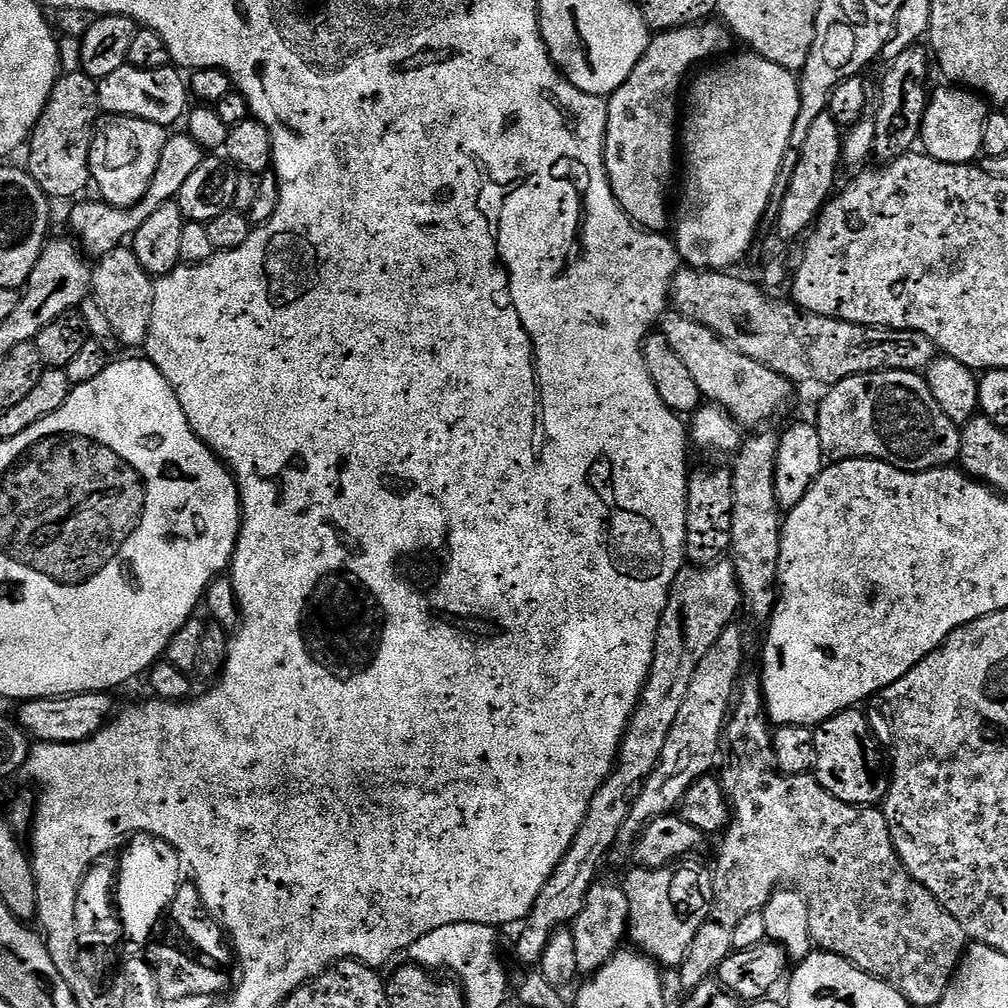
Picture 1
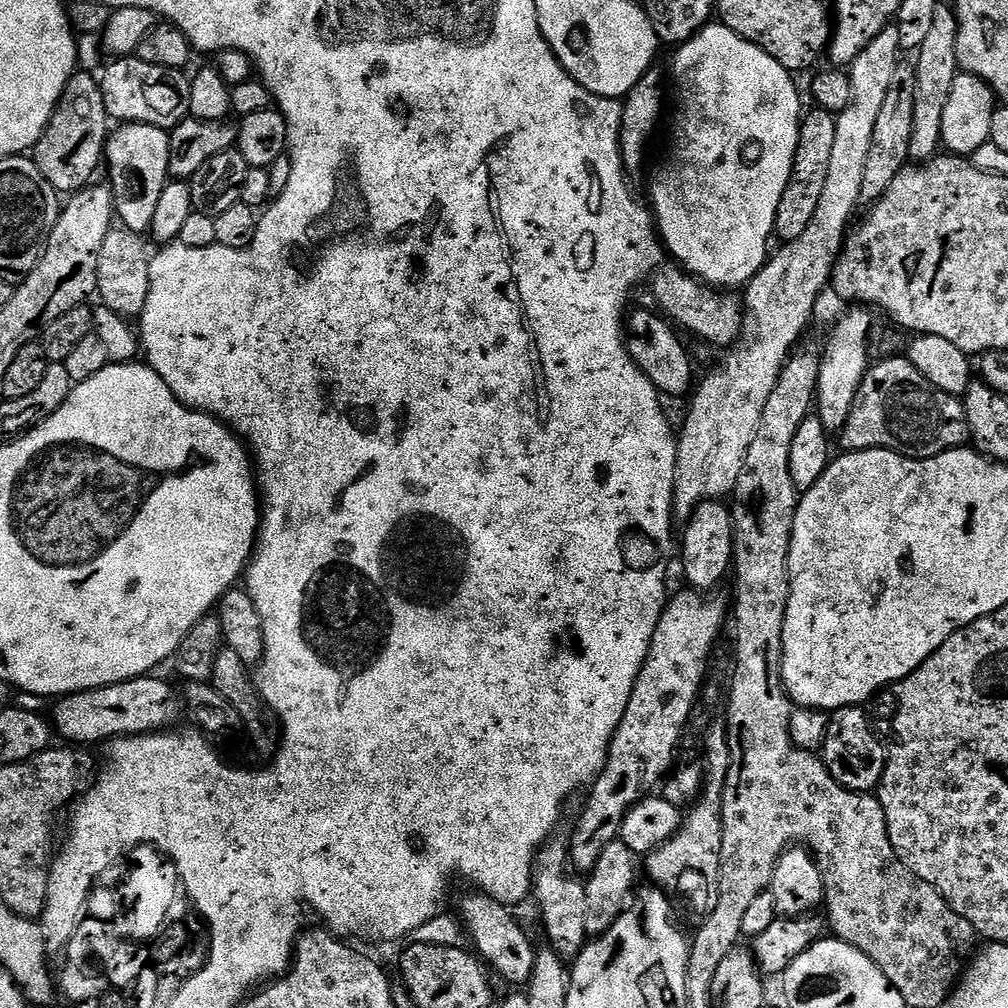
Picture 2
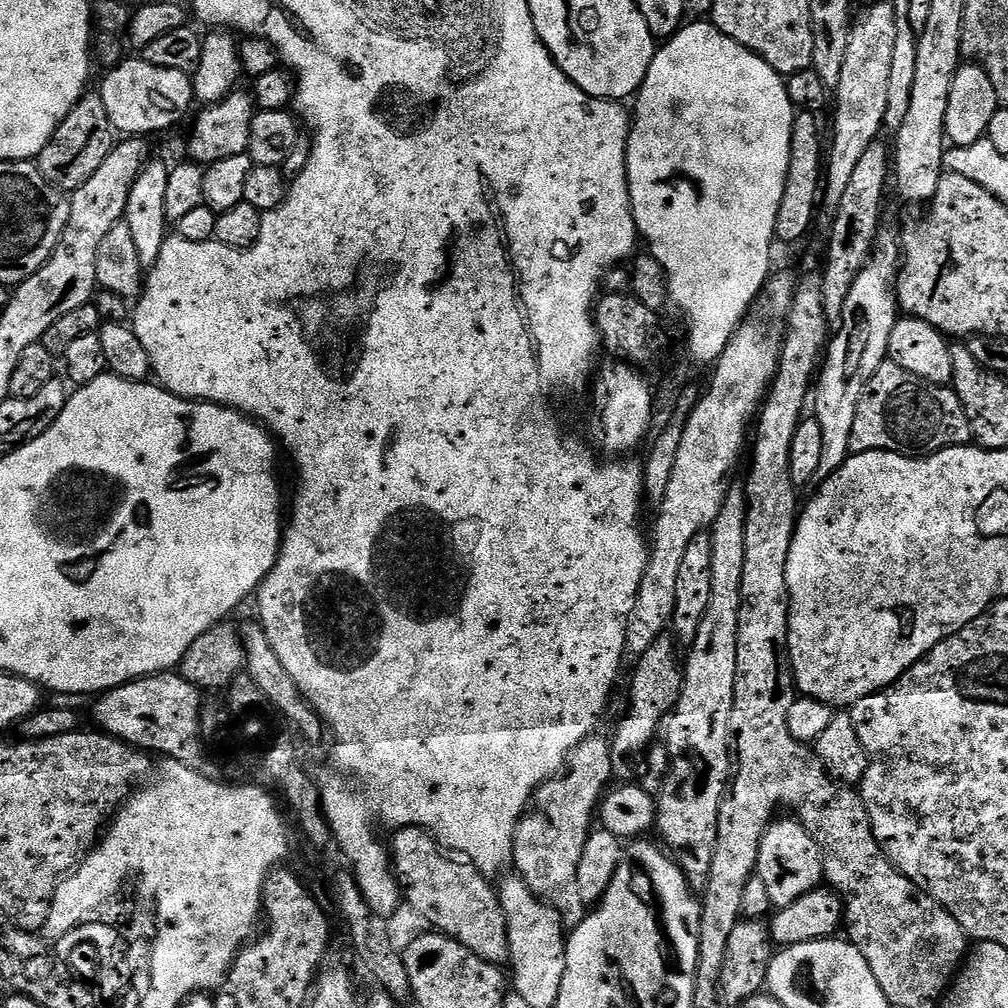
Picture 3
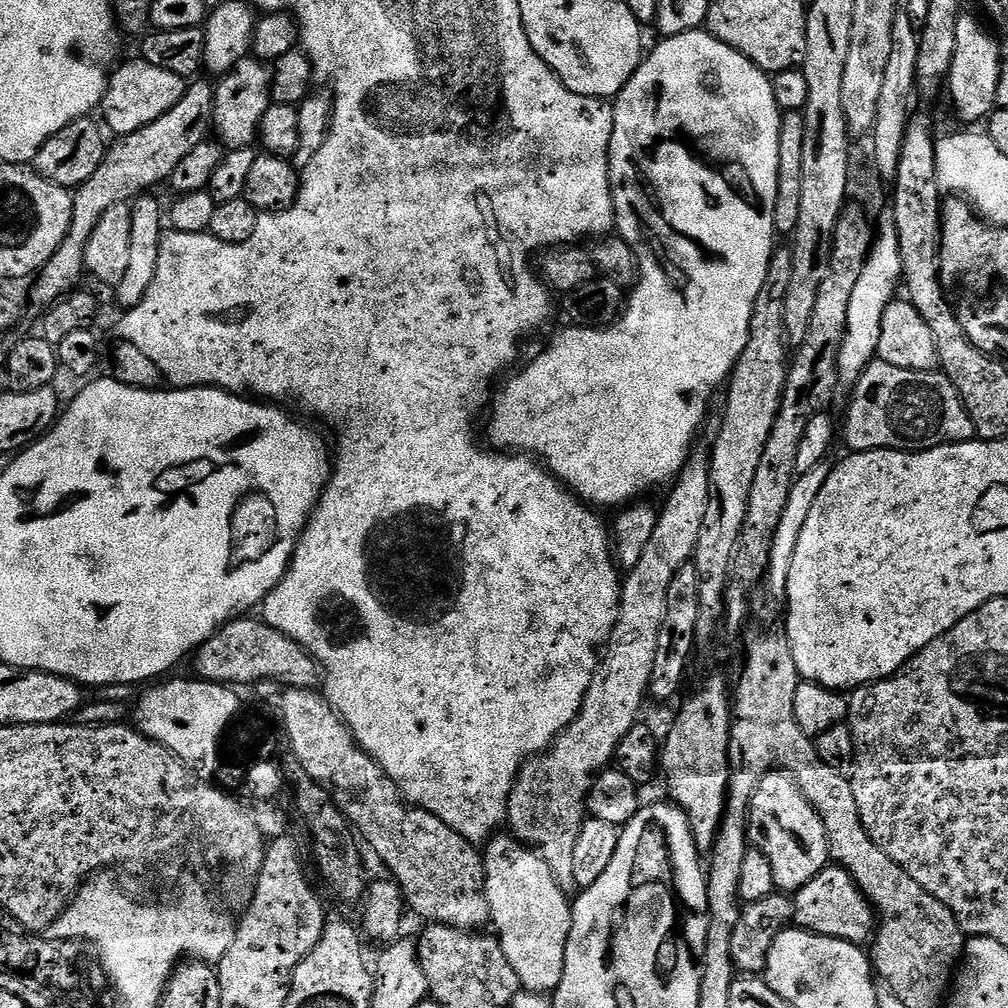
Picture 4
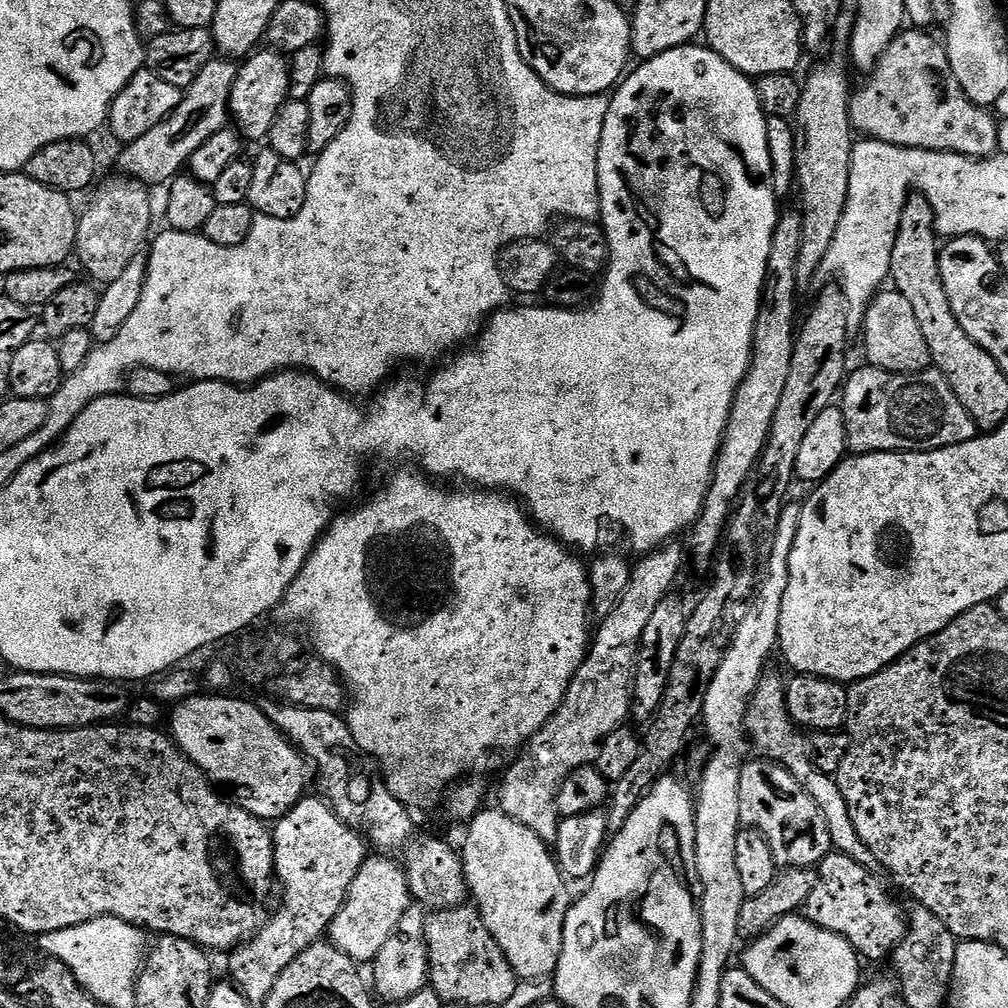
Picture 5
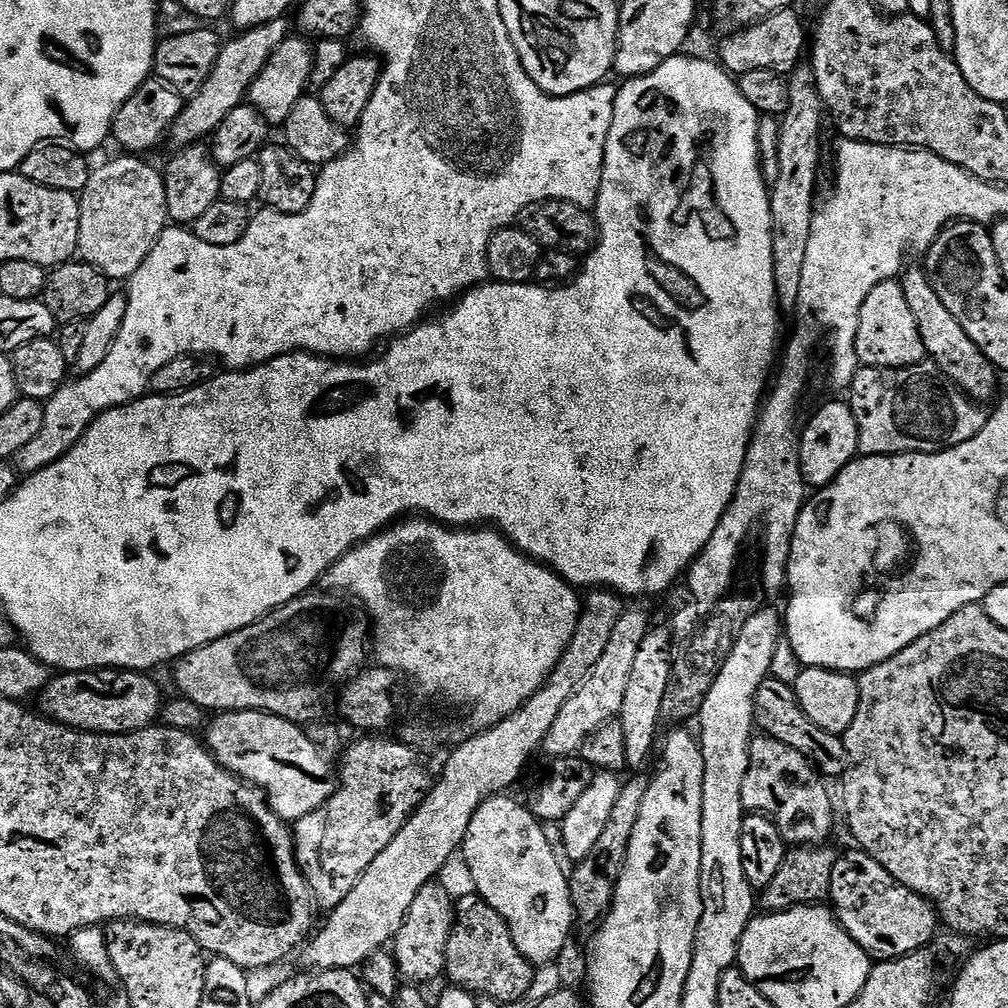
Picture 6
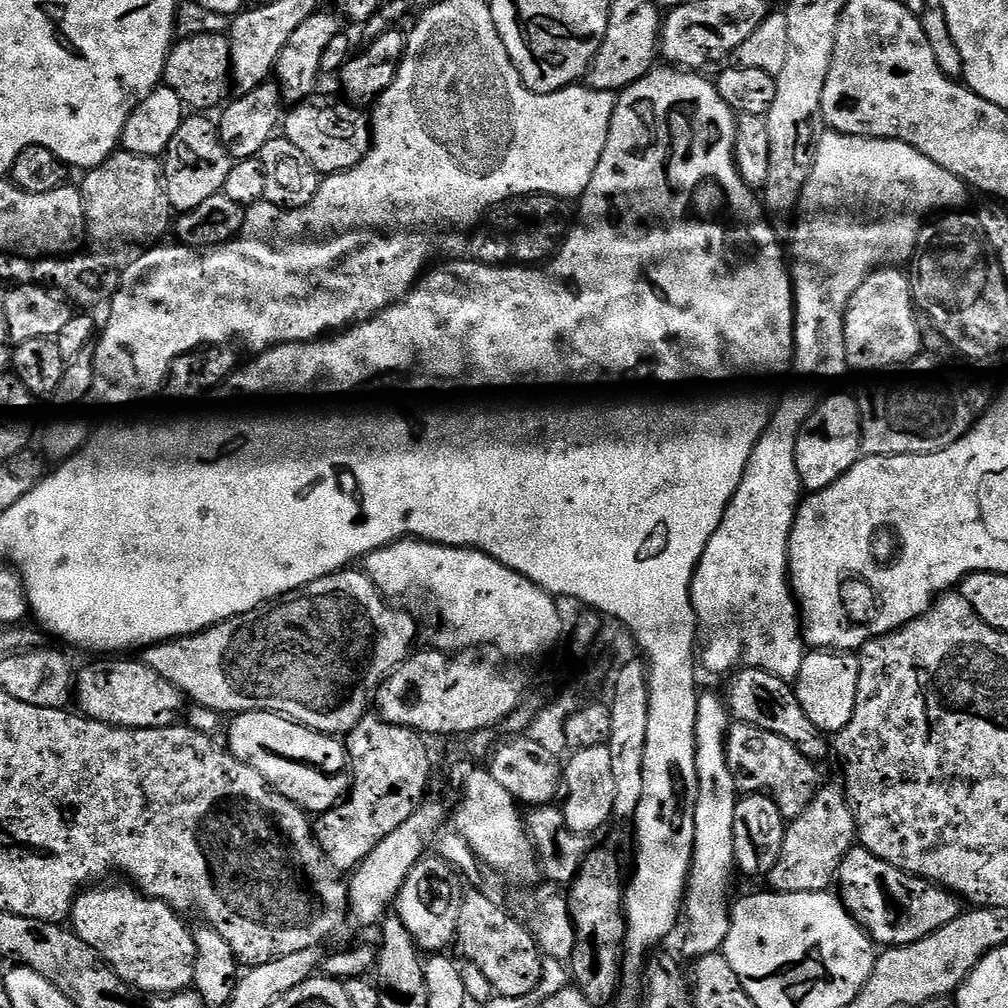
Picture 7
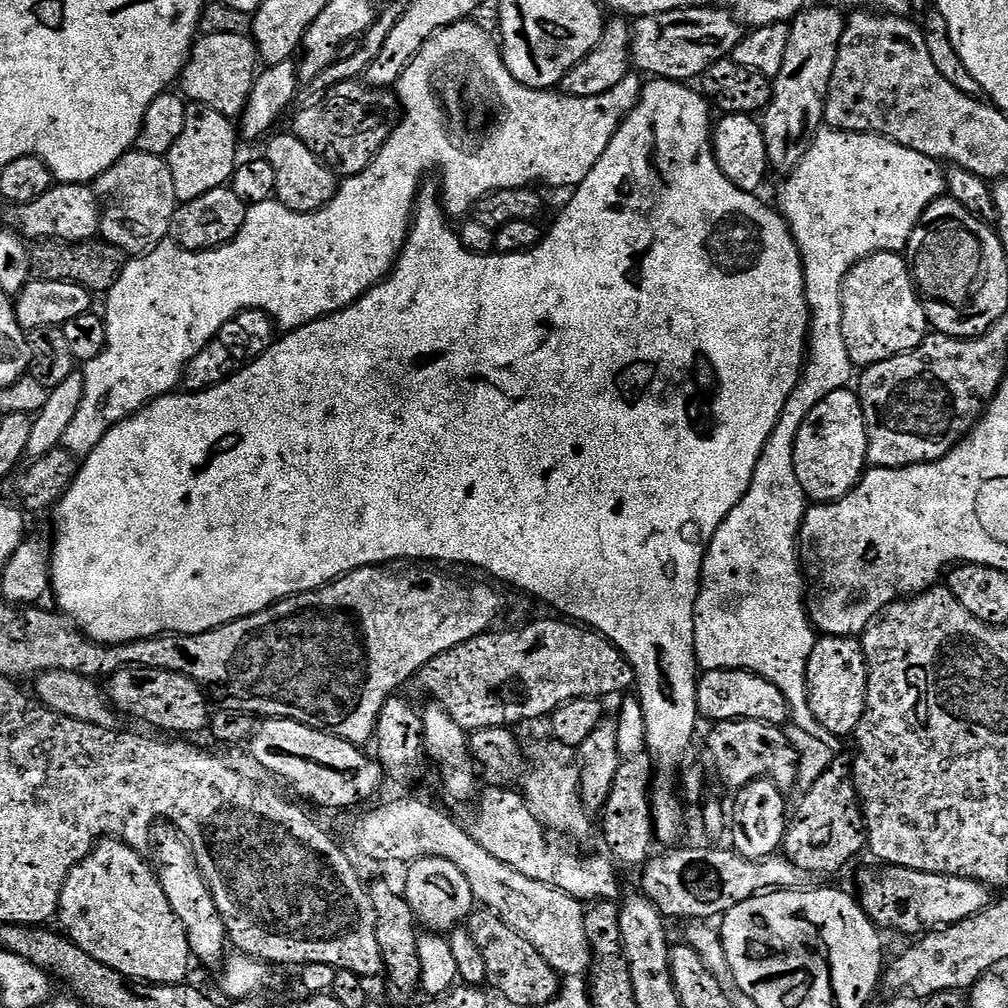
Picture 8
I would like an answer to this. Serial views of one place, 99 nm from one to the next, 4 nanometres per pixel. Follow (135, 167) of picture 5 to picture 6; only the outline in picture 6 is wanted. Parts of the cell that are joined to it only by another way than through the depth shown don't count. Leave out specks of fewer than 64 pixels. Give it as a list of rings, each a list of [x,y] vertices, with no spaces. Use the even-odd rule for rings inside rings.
[[[287,19],[266,22],[257,28],[245,28],[235,33],[233,40],[223,41],[218,62],[214,62],[214,70],[210,70],[210,78],[198,94],[185,103],[170,133],[170,140],[176,146],[187,146],[207,141],[217,126],[230,114],[230,110],[241,107],[245,103],[248,88],[262,74],[262,70],[270,62],[273,54],[280,49],[282,42],[290,35]]]

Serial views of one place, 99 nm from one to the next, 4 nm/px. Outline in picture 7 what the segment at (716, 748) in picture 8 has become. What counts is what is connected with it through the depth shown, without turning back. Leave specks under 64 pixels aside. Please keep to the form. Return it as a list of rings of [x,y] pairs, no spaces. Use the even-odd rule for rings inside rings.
[[[736,722],[729,727],[728,763],[736,773],[736,786],[741,793],[763,793],[768,796],[788,822],[795,820],[810,806],[818,787],[817,765],[813,761],[786,742],[786,738],[749,724]]]

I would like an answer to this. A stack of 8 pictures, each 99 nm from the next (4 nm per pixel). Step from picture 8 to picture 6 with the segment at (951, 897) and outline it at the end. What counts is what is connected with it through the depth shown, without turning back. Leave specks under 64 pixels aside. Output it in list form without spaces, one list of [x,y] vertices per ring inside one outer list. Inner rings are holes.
[[[855,850],[837,855],[834,874],[830,878],[830,908],[841,928],[850,934],[854,943],[868,953],[873,961],[893,960],[911,952],[919,952],[929,947],[928,943],[936,936],[938,917],[936,909],[926,897],[920,896],[914,890],[902,886],[898,878],[891,876],[878,861],[872,859],[867,852]]]

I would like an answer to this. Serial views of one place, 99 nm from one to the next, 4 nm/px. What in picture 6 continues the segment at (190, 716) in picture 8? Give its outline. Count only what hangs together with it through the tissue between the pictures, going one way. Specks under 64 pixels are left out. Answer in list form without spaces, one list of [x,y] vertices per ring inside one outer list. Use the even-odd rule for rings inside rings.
[[[91,668],[85,672],[60,672],[53,675],[46,687],[38,693],[39,711],[47,716],[49,720],[57,720],[67,728],[76,728],[80,732],[104,732],[107,736],[123,736],[126,732],[140,732],[144,728],[151,728],[157,723],[162,712],[162,699],[160,700],[160,688],[151,680],[148,672],[131,672],[125,668]]]

